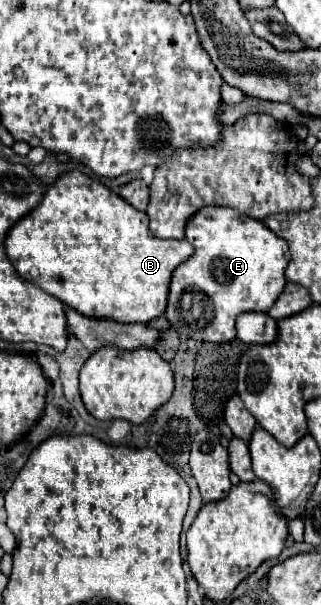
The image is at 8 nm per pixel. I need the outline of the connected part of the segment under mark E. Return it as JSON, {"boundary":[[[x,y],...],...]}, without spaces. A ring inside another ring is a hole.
{"boundary":[[[205,206],[189,218],[185,226],[185,240],[195,248],[195,252],[173,270],[165,318],[169,320],[171,328],[185,338],[213,344],[229,342],[235,338],[235,318],[241,312],[267,312],[281,294],[285,286],[285,268],[289,264],[287,242],[265,228],[261,220],[245,218],[233,208],[217,206]]]}

